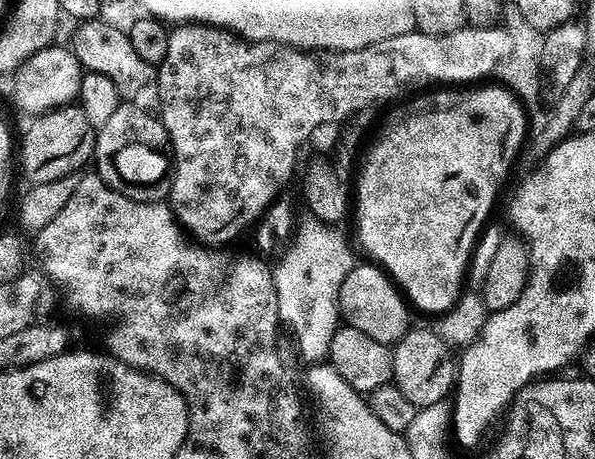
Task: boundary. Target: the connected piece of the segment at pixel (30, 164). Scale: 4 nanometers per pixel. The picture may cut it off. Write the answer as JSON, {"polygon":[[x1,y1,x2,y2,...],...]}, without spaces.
{"polygon":[[79,105,59,106,57,110,35,115,29,122,32,123,24,134,24,143,18,146,18,162,24,165,29,183,49,182,77,173,81,169,79,166,93,157,94,127,86,120,86,112,82,112]]}

